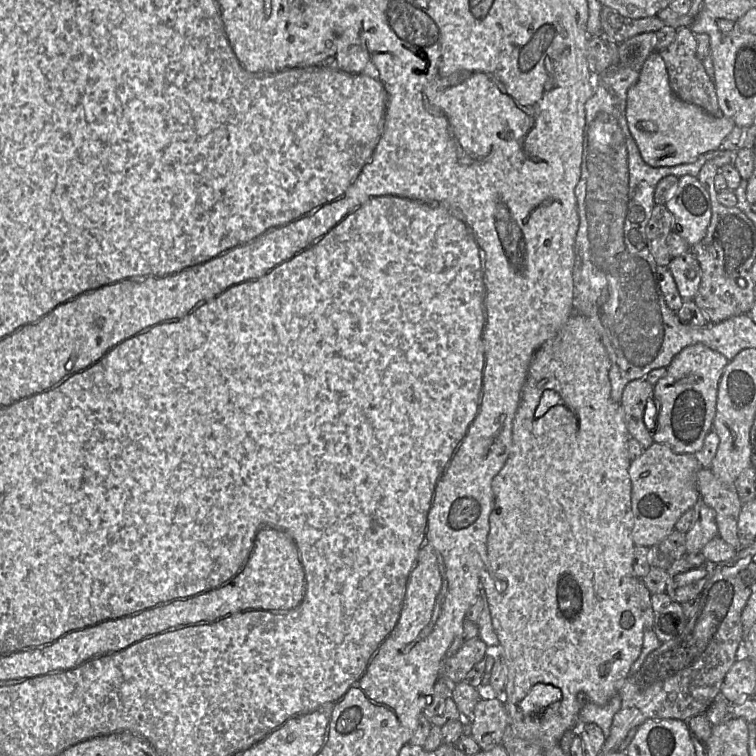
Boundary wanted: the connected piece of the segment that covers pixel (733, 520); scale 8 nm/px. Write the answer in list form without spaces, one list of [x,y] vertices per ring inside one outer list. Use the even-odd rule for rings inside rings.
[[[702,467],[696,474],[700,500],[716,514],[718,536],[736,550],[742,546],[738,537],[738,519],[742,502],[734,486],[720,481],[710,468]]]

